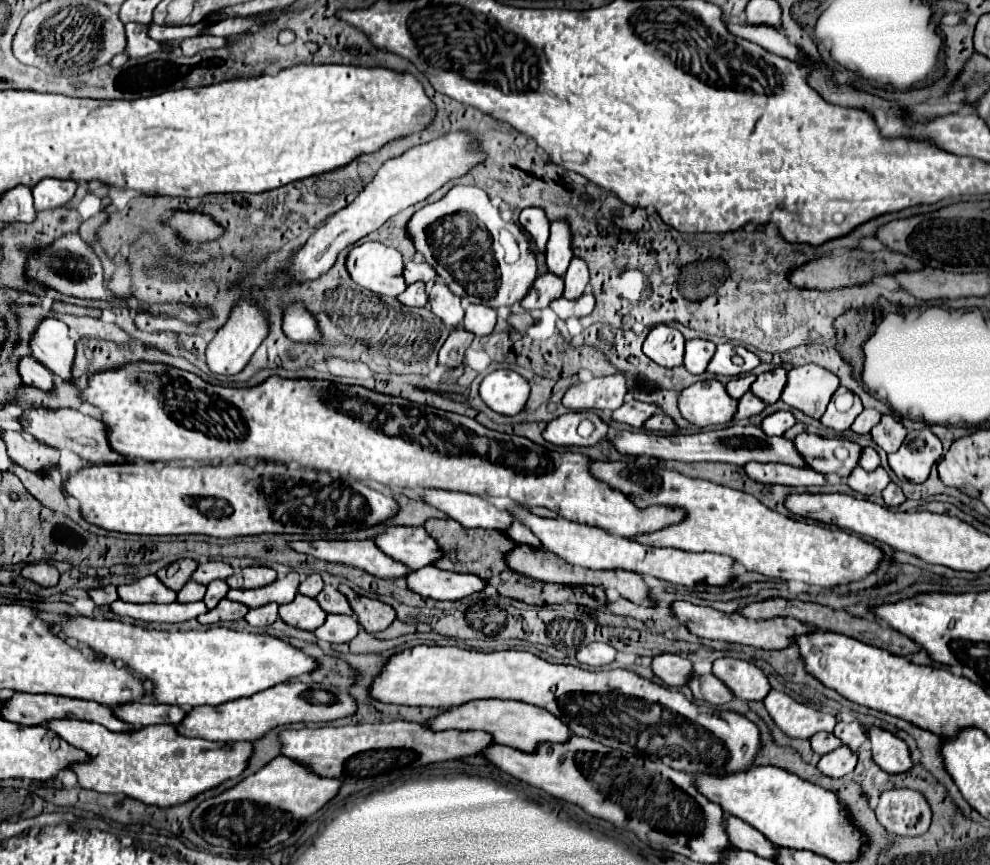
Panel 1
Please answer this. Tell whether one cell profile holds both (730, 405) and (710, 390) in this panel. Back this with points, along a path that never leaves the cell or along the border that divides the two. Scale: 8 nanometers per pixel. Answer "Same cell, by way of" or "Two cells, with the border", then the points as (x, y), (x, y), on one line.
Same cell, by way of (722, 395)

